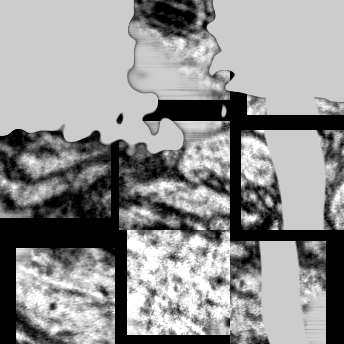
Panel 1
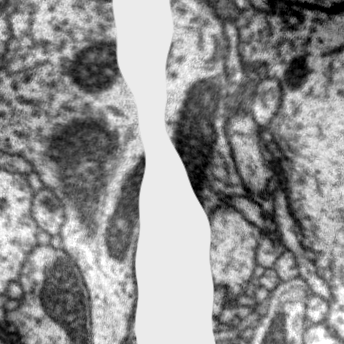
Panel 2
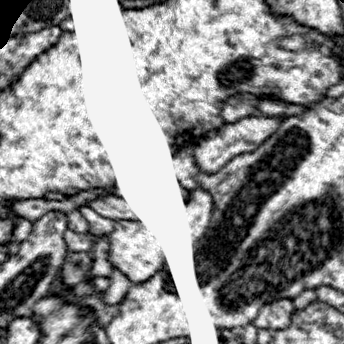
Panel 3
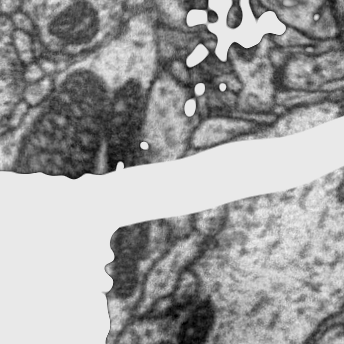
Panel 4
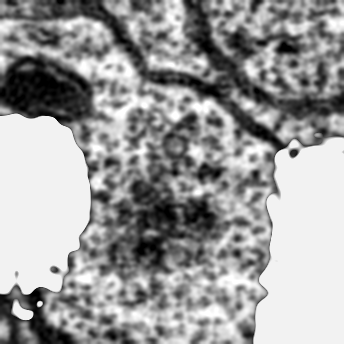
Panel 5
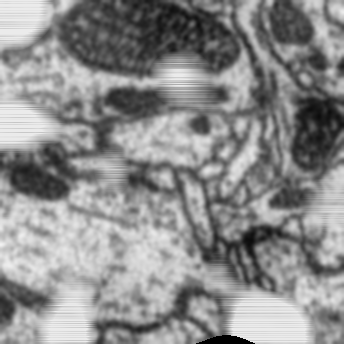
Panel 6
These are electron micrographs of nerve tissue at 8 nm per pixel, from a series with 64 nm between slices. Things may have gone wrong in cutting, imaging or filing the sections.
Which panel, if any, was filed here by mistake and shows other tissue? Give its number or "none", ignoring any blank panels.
5

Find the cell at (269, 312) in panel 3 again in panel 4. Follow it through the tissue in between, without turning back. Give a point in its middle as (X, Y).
(36, 90)

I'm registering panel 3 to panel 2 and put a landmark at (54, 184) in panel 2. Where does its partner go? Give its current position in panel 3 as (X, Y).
(291, 283)

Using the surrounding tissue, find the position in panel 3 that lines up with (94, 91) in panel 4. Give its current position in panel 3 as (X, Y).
(224, 291)

